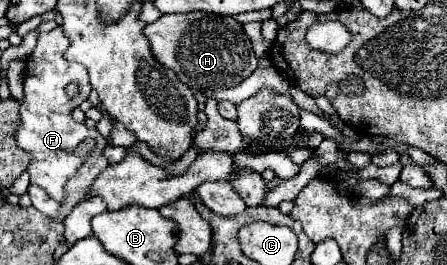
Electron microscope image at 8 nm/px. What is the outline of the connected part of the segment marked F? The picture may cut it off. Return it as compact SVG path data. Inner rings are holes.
M55 27L49 33L39 35L37 47L29 57L29 69L25 71L25 101L21 103L21 125L16 133L16 141L21 149L29 151L33 155L27 171L31 173L31 183L45 189L55 201L63 201L63 187L69 177L75 175L75 171L85 161L81 155L77 155L73 149L87 137L93 137L97 141L97 147L93 153L103 153L107 147L105 137L97 129L87 129L81 123L75 123L71 119L71 109L79 107L91 91L87 69L71 63L63 57L67 51L67 37L59 27ZM77 83L79 93L75 97L67 95L67 85Z

